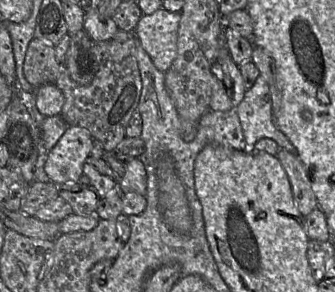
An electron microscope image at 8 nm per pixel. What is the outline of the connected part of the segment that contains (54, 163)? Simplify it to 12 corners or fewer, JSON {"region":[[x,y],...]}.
{"region":[[68,126],[46,154],[55,184],[75,183],[91,155],[88,130]]}

